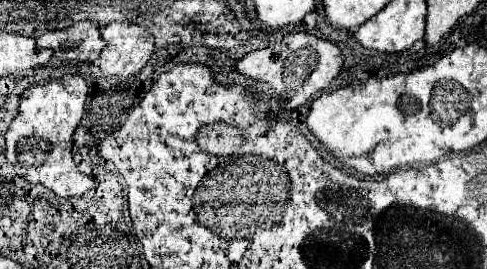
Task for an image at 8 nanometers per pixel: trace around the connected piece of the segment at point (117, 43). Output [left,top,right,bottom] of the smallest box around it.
[99,22,153,76]

